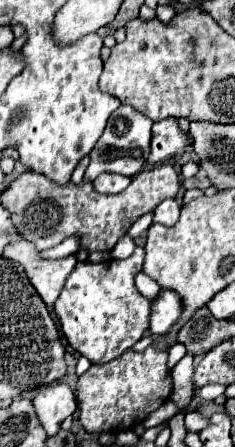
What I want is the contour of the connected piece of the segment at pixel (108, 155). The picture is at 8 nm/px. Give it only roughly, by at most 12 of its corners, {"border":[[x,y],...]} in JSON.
{"border":[[119,106],[91,150],[85,180],[135,176],[149,156],[153,122]]}

